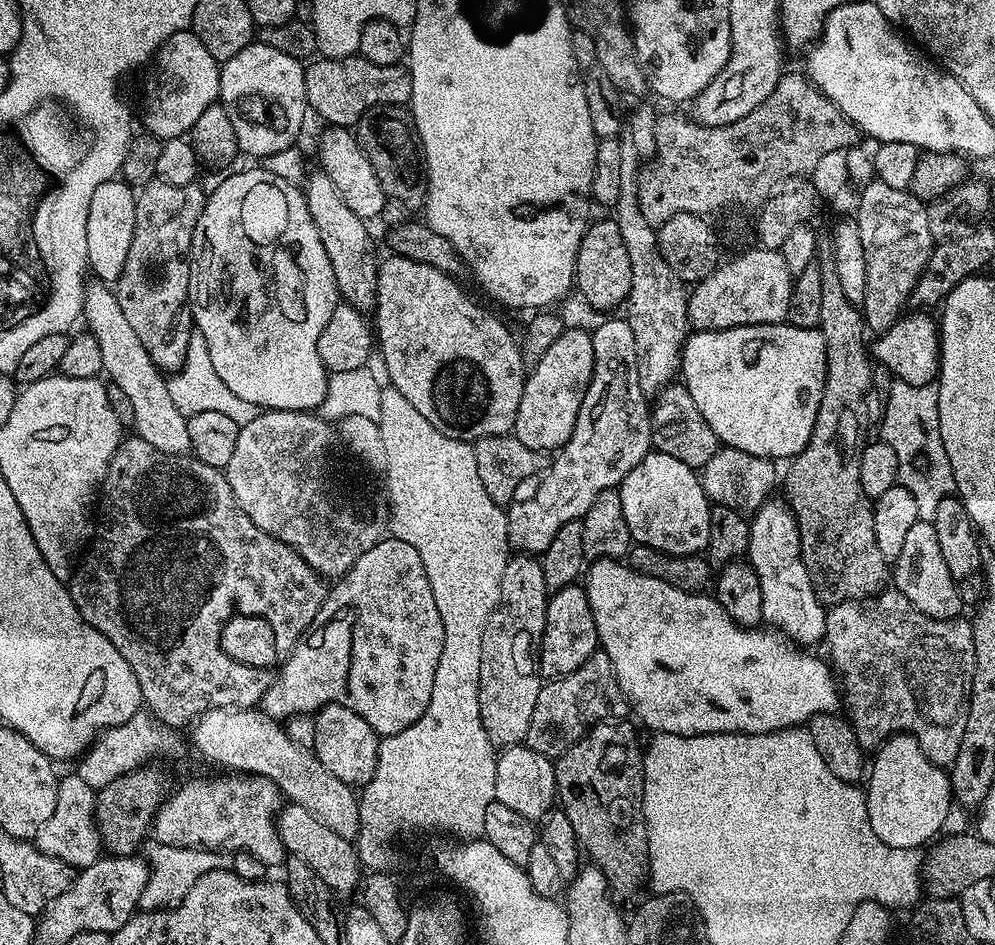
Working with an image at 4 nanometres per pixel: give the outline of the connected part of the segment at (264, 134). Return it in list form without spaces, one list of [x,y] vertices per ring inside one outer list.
[[[253,42],[247,44],[234,58],[223,61],[220,65],[220,99],[226,116],[233,126],[234,138],[237,139],[239,151],[245,156],[263,158],[279,152],[287,152],[300,136],[300,127],[304,124],[304,112],[309,111],[304,85],[305,65],[299,59],[276,50],[274,46]]]

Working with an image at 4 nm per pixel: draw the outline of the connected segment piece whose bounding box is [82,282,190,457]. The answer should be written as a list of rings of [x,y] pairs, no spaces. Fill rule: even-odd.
[[[92,282],[84,289],[84,310],[82,320],[87,331],[98,341],[102,353],[103,375],[116,384],[129,398],[134,410],[134,432],[141,436],[150,446],[162,450],[168,456],[183,456],[190,449],[190,430],[186,417],[174,406],[170,398],[168,381],[165,373],[146,354],[142,338],[134,334],[122,306],[118,306],[115,291],[103,282]]]

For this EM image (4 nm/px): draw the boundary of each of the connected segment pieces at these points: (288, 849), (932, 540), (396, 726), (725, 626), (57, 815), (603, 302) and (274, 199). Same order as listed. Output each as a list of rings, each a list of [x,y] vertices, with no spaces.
[[[288,802],[281,807],[276,818],[276,829],[284,843],[284,850],[288,856],[297,856],[306,862],[310,862],[310,868],[322,882],[337,897],[348,896],[352,891],[357,891],[358,885],[362,880],[362,865],[360,857],[357,856],[356,850],[351,840],[344,840],[330,826],[322,826],[306,806]]]
[[[931,520],[914,522],[914,527],[906,534],[902,551],[891,565],[890,580],[895,591],[901,592],[922,614],[935,620],[955,620],[965,611],[962,598],[958,598],[958,586],[950,578],[950,569],[942,558],[942,549],[938,543],[938,533]]]
[[[385,538],[374,546],[370,546],[370,550],[366,550],[366,554],[362,554],[362,558],[358,558],[358,562],[354,562],[354,566],[350,566],[350,570],[333,584],[336,585],[333,588],[331,585],[327,589],[322,602],[322,610],[318,610],[314,622],[310,622],[310,626],[300,637],[300,641],[292,647],[288,659],[280,665],[275,682],[266,690],[262,710],[273,720],[284,722],[287,721],[287,716],[304,716],[307,712],[315,714],[327,704],[337,704],[346,706],[346,710],[354,710],[354,714],[362,714],[362,718],[370,722],[370,726],[381,738],[398,734],[406,730],[406,726],[412,726],[414,722],[418,722],[426,706],[430,706],[430,694],[434,691],[434,673],[438,670],[438,658],[442,658],[442,642],[444,641],[442,617],[438,615],[438,605],[434,602],[434,590],[430,590],[430,578],[426,578],[426,566],[422,566],[422,558],[418,558],[418,550],[414,550],[410,542]]]
[[[592,560],[586,568],[586,579],[582,587],[588,596],[590,610],[594,614],[594,626],[599,647],[610,658],[610,666],[614,666],[614,674],[622,694],[628,699],[629,705],[640,715],[640,720],[646,727],[652,728],[653,733],[665,732],[666,734],[678,734],[679,736],[701,736],[702,734],[714,734],[715,732],[741,732],[742,734],[770,734],[780,732],[784,728],[799,728],[807,725],[812,717],[823,712],[836,712],[842,704],[842,693],[838,687],[837,677],[833,669],[827,663],[824,664],[816,656],[811,656],[811,651],[797,646],[784,635],[783,632],[765,630],[763,627],[744,628],[736,624],[722,610],[722,606],[716,601],[715,595],[697,594],[695,592],[683,592],[666,582],[662,582],[653,576],[647,576],[641,572],[635,572],[627,563],[620,560]]]
[[[61,775],[58,782],[58,803],[54,805],[54,814],[50,814],[50,819],[42,825],[42,830],[38,830],[34,841],[36,847],[45,854],[68,863],[75,870],[101,859],[100,831],[96,828],[96,794],[97,789],[86,786],[80,776]]]
[[[593,219],[579,237],[576,245],[576,274],[574,288],[592,308],[608,314],[611,308],[625,303],[630,294],[630,257],[626,242],[622,242],[622,230],[618,230],[615,219]]]
[[[263,166],[248,168],[245,172],[233,171],[216,190],[207,193],[204,209],[198,218],[198,226],[194,226],[190,260],[194,265],[194,279],[190,289],[192,323],[195,331],[200,332],[202,338],[206,338],[206,350],[210,350],[210,362],[214,362],[214,371],[218,373],[218,378],[222,378],[222,382],[226,382],[226,386],[230,386],[230,390],[234,390],[238,398],[256,405],[260,410],[306,412],[319,409],[328,397],[329,373],[318,354],[318,338],[322,335],[322,330],[326,330],[326,322],[330,322],[334,314],[338,293],[334,282],[334,270],[330,270],[330,258],[326,258],[322,238],[318,238],[318,230],[314,230],[314,218],[310,218],[303,191],[296,184],[286,182],[286,178],[270,174]]]

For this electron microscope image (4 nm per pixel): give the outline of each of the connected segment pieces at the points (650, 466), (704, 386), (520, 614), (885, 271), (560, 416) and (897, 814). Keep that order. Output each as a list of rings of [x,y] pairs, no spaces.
[[[653,450],[634,466],[634,470],[630,470],[630,474],[626,474],[618,491],[622,498],[622,514],[626,514],[626,526],[630,526],[636,544],[644,544],[667,556],[695,556],[707,549],[713,505],[700,485],[697,469],[686,466],[686,462],[678,462],[678,458],[670,458],[670,454]]]
[[[790,323],[782,324],[747,324],[737,328],[723,328],[717,332],[693,331],[688,339],[684,341],[684,355],[680,357],[680,372],[682,382],[690,390],[694,398],[694,406],[698,406],[702,418],[710,422],[710,430],[719,438],[721,445],[738,450],[746,450],[746,454],[755,456],[767,456],[773,462],[787,461],[789,458],[799,454],[810,442],[810,434],[814,430],[814,422],[818,418],[818,406],[822,402],[822,390],[826,378],[826,346],[824,336],[820,333],[819,327],[799,328]]]
[[[516,554],[506,562],[506,568],[502,570],[502,586],[500,587],[500,601],[498,606],[492,609],[490,618],[486,622],[486,630],[482,634],[482,670],[480,671],[480,689],[478,690],[478,706],[482,714],[482,726],[486,730],[486,734],[490,738],[490,742],[494,746],[511,746],[514,744],[523,744],[528,739],[528,731],[530,730],[530,714],[534,714],[534,706],[538,702],[538,690],[542,683],[538,660],[534,653],[537,651],[540,639],[544,633],[544,619],[546,618],[546,606],[550,589],[546,586],[544,575],[542,574],[542,566],[539,559],[532,554]]]
[[[875,178],[865,183],[859,190],[861,190],[860,201],[856,204],[854,219],[858,226],[858,234],[862,234],[862,250],[866,258],[866,290],[864,291],[862,315],[867,331],[881,334],[890,330],[902,316],[908,296],[914,290],[930,258],[934,247],[934,237],[930,234],[928,210],[921,197],[908,190],[894,190],[891,186],[886,186],[886,182]]]
[[[565,327],[564,333],[550,342],[550,350],[546,350],[546,354],[542,354],[542,358],[538,358],[535,366],[525,375],[514,429],[514,435],[522,446],[552,454],[568,441],[570,434],[574,434],[574,422],[578,422],[578,410],[590,386],[593,370],[591,331]]]
[[[911,734],[889,736],[875,749],[875,752],[876,761],[873,764],[871,761],[870,775],[866,780],[870,830],[874,830],[874,834],[878,834],[882,842],[886,842],[886,846],[923,849],[931,845],[941,835],[946,814],[954,805],[949,773],[941,765],[926,758],[922,746],[918,746],[918,742]]]

